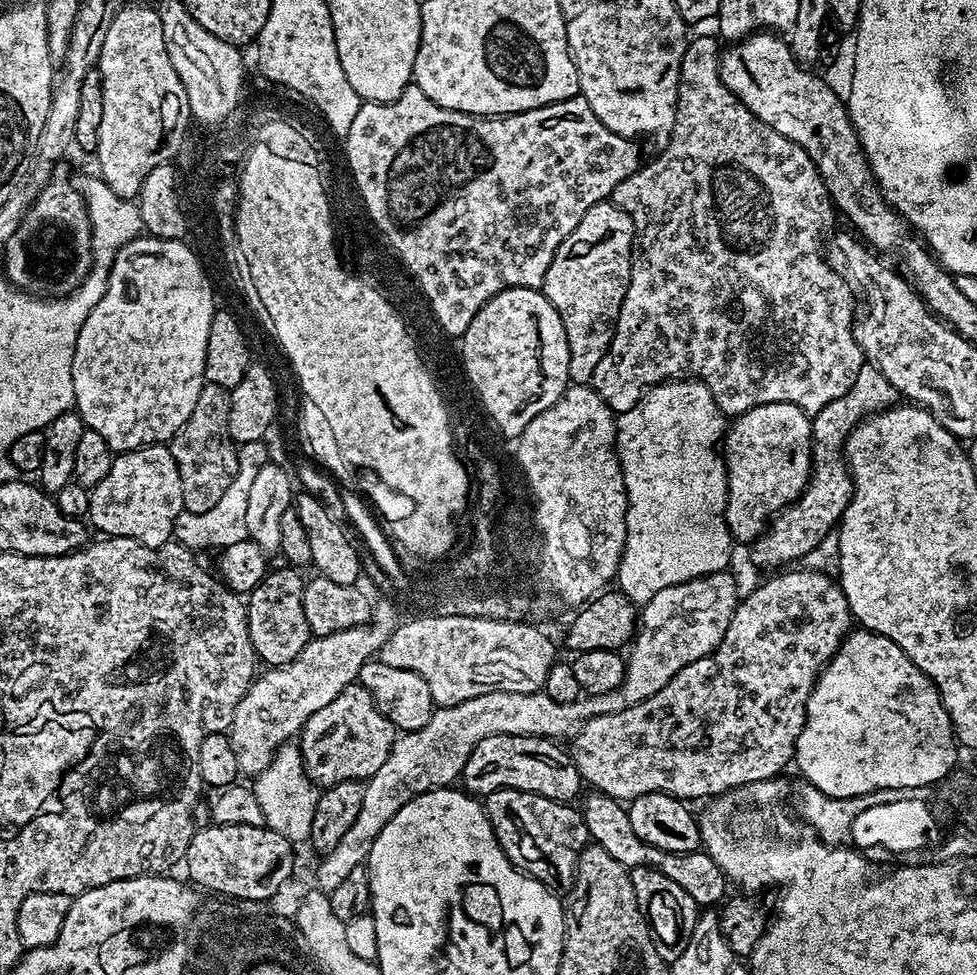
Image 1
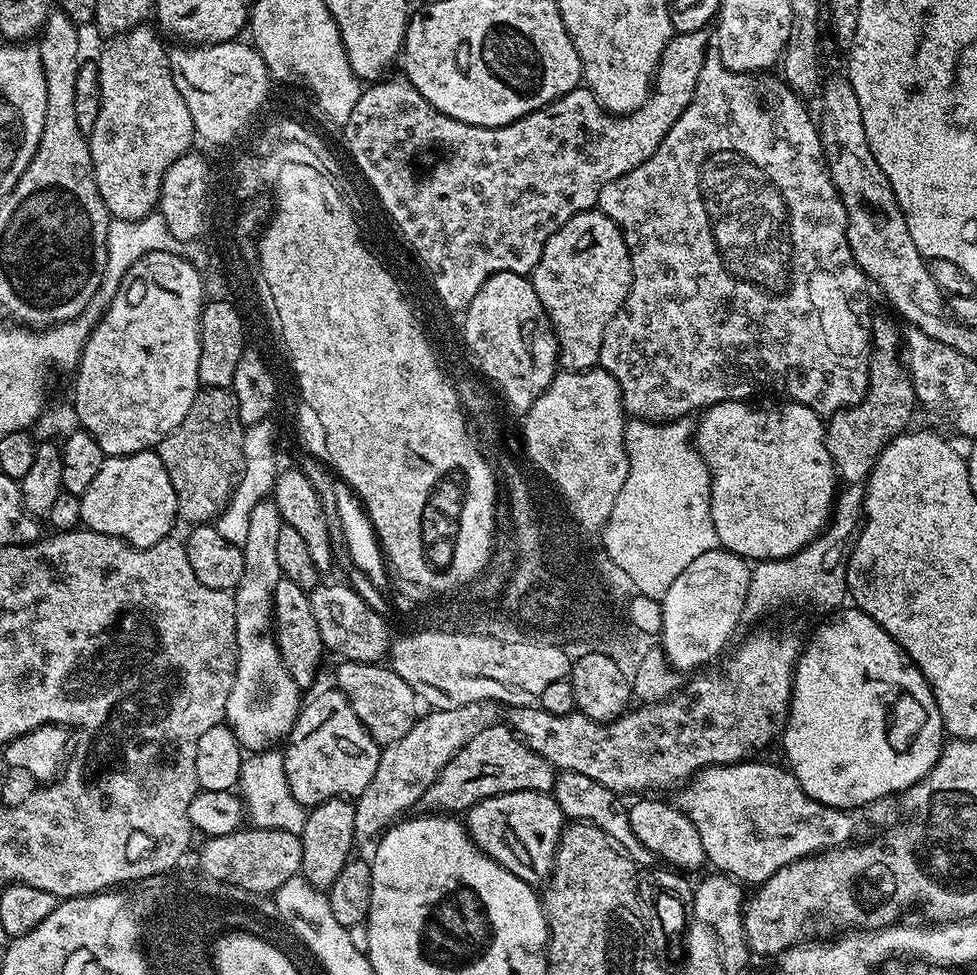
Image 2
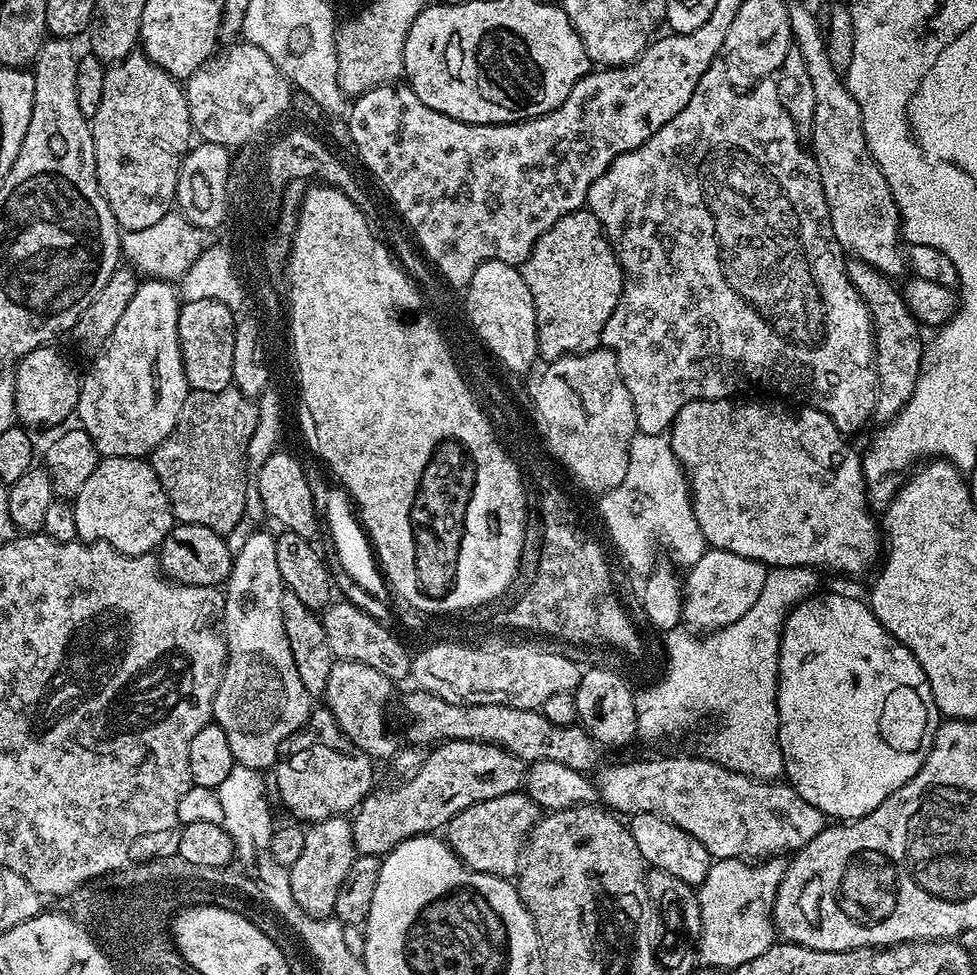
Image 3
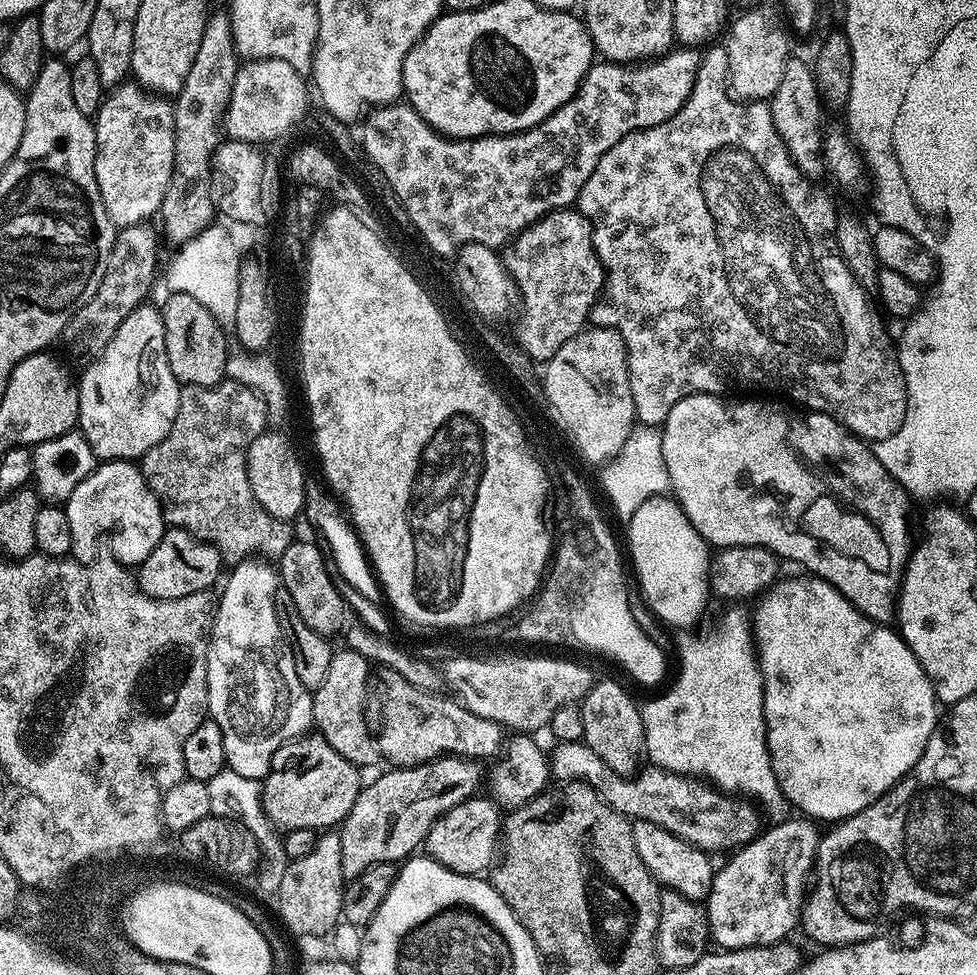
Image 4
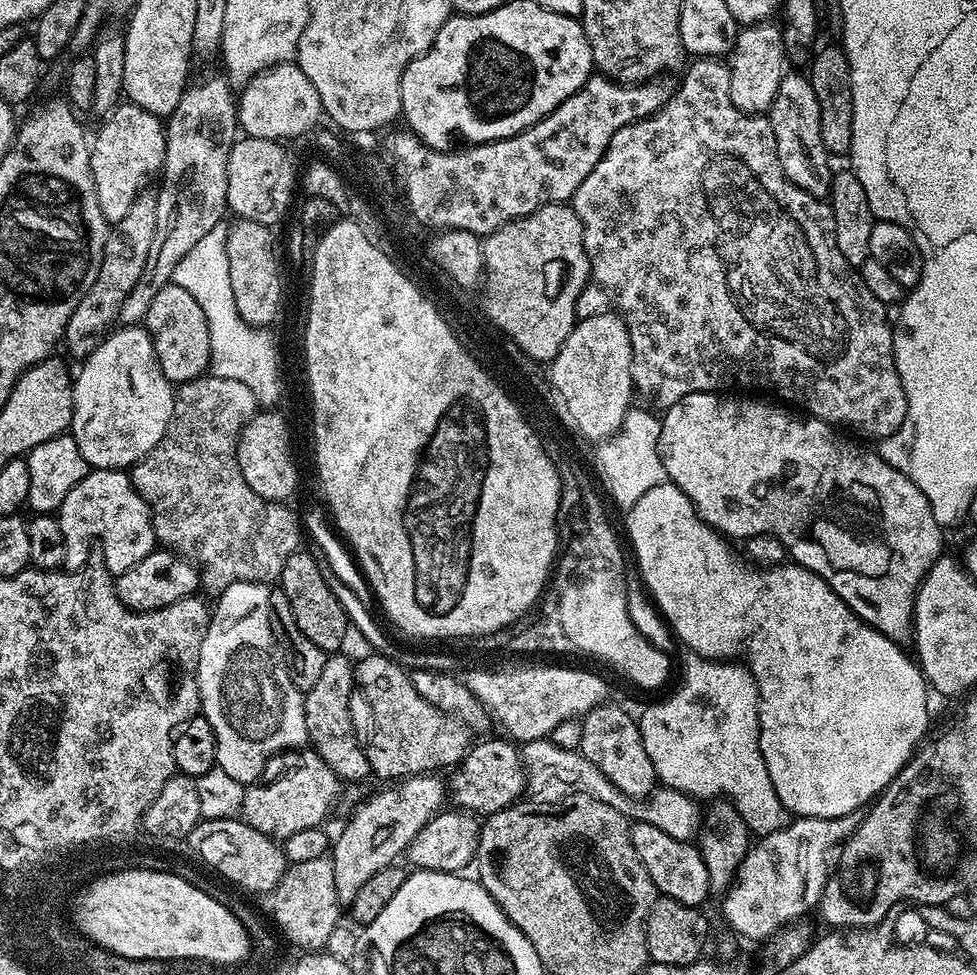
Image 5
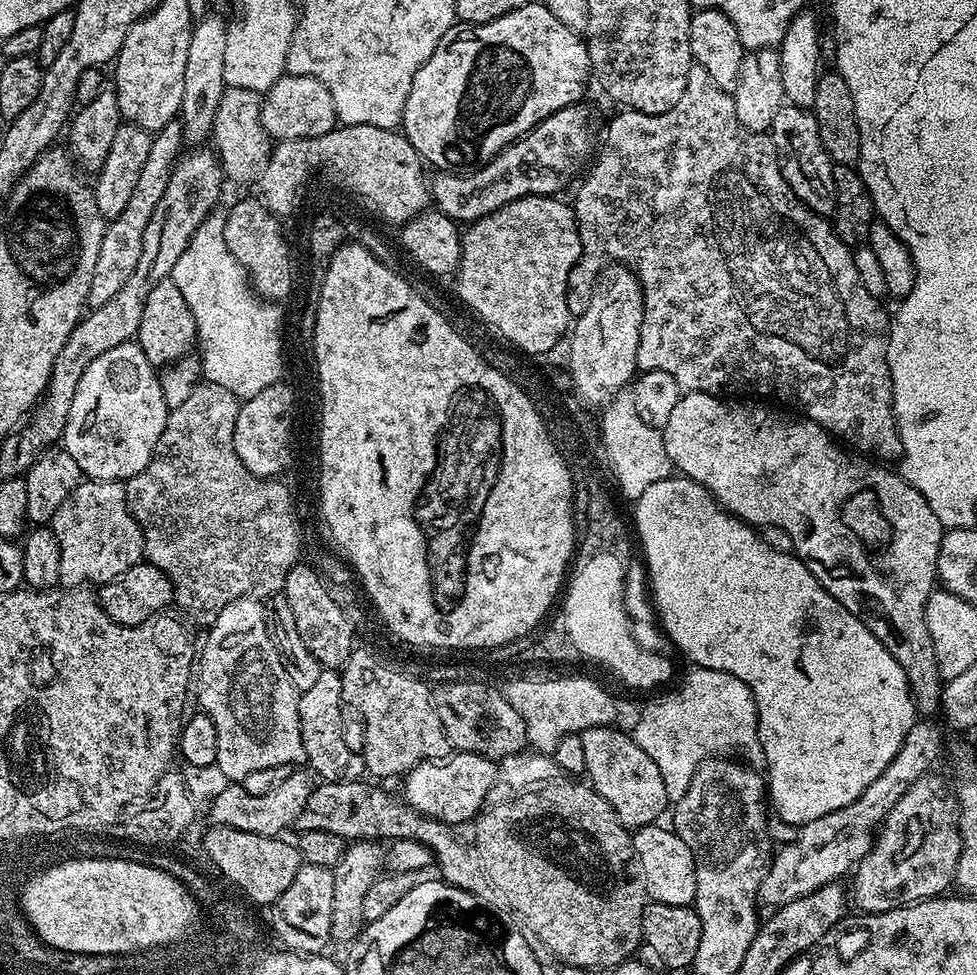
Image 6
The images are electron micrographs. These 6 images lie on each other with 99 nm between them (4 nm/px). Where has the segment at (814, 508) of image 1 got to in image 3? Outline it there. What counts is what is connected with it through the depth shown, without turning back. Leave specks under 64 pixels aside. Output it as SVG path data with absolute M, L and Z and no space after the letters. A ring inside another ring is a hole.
M855 258L847 261L848 277L858 290L858 294L872 315L872 334L874 337L874 367L876 369L876 411L875 419L880 422L891 422L906 406L912 396L912 391L920 377L920 361L923 359L926 347L925 341L920 341L921 325L910 314L904 302L901 291L896 288L891 279L885 276L865 260Z

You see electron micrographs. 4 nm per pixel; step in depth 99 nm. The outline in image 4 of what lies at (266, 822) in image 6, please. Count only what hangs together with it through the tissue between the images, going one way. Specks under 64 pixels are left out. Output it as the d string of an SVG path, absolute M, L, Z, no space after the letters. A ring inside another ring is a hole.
M318 734L301 739L299 744L300 757L289 768L273 767L264 777L264 813L273 826L284 832L293 832L299 828L335 829L343 824L350 814L350 806L354 806L358 798L362 787L361 769L342 758L342 754L338 754L338 750L334 750L334 746L330 746L330 742Z

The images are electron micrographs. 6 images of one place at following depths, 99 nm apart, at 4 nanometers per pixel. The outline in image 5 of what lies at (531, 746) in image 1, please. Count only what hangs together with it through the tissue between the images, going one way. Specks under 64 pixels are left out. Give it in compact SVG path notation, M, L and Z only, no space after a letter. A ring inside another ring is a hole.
M436 774L409 776L395 786L381 787L384 788L381 792L374 793L365 804L357 806L352 821L341 830L337 840L335 837L330 848L330 859L334 866L334 890L338 890L338 902L342 906L350 906L354 902L354 894L358 894L360 887L369 878L374 878L374 874L378 874L378 870L399 861L402 854L407 853L414 834L418 834L418 830L422 830L422 826L426 826L426 822L445 807L446 784L445 781L443 784L439 780L440 778Z

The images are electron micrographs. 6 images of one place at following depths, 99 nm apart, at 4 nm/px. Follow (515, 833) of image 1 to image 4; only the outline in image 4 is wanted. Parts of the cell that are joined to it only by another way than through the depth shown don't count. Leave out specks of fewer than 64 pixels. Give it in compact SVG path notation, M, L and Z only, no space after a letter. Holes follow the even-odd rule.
M477 794L446 810L446 814L442 814L434 826L430 826L423 842L427 855L463 876L480 876L484 871L487 873L498 856L498 845L502 840L502 809L495 800L484 796Z

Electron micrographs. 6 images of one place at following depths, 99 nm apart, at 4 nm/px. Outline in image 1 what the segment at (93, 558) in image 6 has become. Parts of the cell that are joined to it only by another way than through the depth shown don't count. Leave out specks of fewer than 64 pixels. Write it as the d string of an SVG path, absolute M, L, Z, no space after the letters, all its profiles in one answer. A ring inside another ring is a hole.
M167 443L149 444L133 452L119 453L106 478L90 489L87 519L104 536L134 538L139 544L157 548L169 543L176 530L178 514L184 511L182 478Z

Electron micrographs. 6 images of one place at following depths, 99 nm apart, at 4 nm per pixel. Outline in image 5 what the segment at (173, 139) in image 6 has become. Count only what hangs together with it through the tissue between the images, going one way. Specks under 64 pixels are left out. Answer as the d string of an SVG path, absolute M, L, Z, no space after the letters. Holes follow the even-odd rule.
M147 188L134 200L130 210L126 212L126 217L111 225L106 246L103 247L102 266L99 267L98 278L75 307L74 313L64 327L63 345L72 357L78 358L77 360L87 359L101 338L119 319L122 302L137 285L143 267L146 266L146 257L154 240L156 221L157 191Z

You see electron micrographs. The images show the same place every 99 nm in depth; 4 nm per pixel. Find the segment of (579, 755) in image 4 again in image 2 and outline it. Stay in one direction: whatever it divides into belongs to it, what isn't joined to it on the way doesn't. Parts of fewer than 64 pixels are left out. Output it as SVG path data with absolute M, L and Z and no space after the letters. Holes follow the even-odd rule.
M760 758L703 768L676 794L676 807L682 810L682 814L686 814L686 818L690 818L690 822L694 822L694 830L698 830L702 838L707 863L713 864L717 873L731 876L745 885L759 886L790 862L831 848L843 847L855 837L853 834L858 824L859 815L855 811L828 807L810 798L789 769L782 766L779 768L776 764L763 764Z

